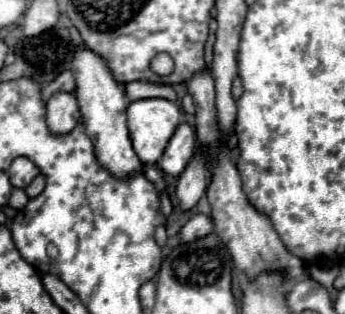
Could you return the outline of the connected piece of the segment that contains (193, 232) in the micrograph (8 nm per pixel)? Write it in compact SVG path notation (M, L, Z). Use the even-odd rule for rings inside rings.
M193 214L179 230L179 240L181 244L187 244L187 242L193 242L197 238L203 238L207 236L209 232L213 230L213 224L211 224L211 218L205 216L205 214Z

